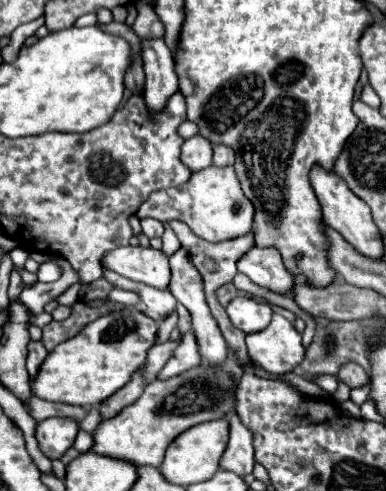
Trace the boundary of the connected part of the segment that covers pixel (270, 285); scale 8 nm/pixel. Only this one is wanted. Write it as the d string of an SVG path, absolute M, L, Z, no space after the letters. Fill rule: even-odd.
M250 248L238 260L238 272L246 274L254 284L264 286L276 294L288 294L294 286L294 278L284 268L284 262L276 248Z

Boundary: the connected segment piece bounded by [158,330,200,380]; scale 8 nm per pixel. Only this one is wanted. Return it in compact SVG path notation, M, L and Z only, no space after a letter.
M186 332L180 336L180 344L174 350L174 356L170 358L170 362L164 366L164 370L160 372L160 380L178 376L182 372L186 372L188 368L194 368L200 364L200 352L198 352L198 344L196 344L196 336L194 332Z

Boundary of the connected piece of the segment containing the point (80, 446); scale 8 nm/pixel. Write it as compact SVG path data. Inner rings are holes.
M80 430L78 432L78 438L76 438L76 442L74 442L74 448L78 450L78 452L88 452L90 448L92 448L92 444L94 444L94 440L92 440L92 436L90 434L86 434L84 430Z

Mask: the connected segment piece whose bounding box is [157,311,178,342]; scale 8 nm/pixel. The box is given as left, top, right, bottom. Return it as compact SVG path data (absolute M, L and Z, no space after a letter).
M176 311L172 312L170 317L166 317L159 325L158 325L158 336L157 342L165 342L169 339L169 336L172 332L173 327L176 327L178 322L178 314Z

